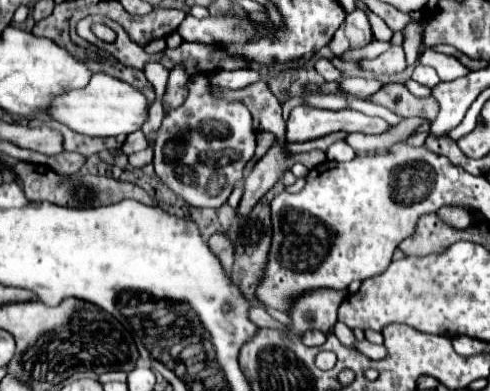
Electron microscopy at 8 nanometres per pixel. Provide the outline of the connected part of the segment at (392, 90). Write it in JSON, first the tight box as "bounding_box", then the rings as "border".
{"bounding_box":[371,83,439,121],"border":[[[389,83],[381,87],[375,95],[371,95],[371,101],[381,103],[383,107],[391,109],[395,115],[409,119],[409,117],[421,117],[427,121],[435,121],[435,115],[439,113],[439,105],[433,97],[415,97],[409,93],[405,85]]]}

